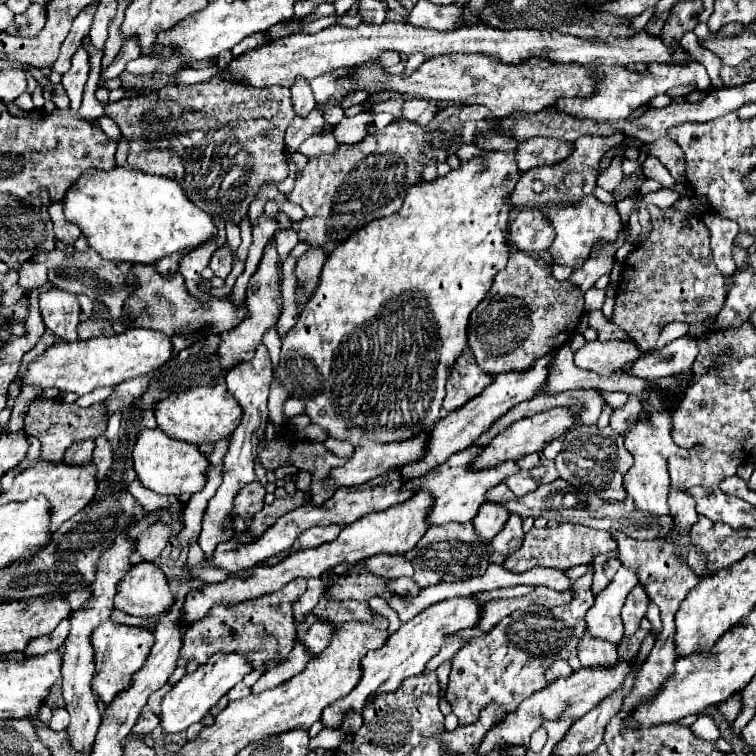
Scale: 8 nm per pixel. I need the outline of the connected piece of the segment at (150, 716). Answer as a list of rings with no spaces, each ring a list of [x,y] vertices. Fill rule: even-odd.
[[[144,709],[142,711],[142,715],[140,715],[140,719],[136,721],[136,725],[134,725],[134,729],[132,729],[132,733],[136,733],[136,735],[150,735],[156,727],[158,727],[158,717],[152,713],[152,711],[148,711],[148,709]]]

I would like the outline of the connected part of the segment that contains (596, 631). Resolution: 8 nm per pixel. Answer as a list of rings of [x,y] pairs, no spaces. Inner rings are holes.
[[[624,565],[618,569],[618,573],[612,577],[610,585],[596,597],[594,607],[586,615],[586,629],[594,637],[614,641],[614,643],[618,643],[622,639],[624,627],[622,627],[620,609],[626,601],[626,595],[638,583],[640,583],[638,575],[632,569],[628,569]]]

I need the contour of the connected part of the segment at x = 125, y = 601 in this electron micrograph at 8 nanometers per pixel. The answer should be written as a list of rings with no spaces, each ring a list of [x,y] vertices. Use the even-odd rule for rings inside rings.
[[[138,563],[122,579],[122,589],[114,599],[116,609],[134,617],[158,617],[174,605],[168,579],[154,563]]]

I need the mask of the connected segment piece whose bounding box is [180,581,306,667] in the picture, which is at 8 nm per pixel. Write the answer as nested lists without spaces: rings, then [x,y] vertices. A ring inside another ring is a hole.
[[[290,581],[290,585],[286,585],[284,589],[268,593],[264,597],[240,601],[234,605],[214,605],[214,609],[210,609],[206,617],[196,621],[188,629],[180,657],[194,659],[204,665],[218,651],[242,651],[246,653],[246,657],[250,657],[250,661],[254,661],[254,667],[276,667],[278,663],[274,661],[274,657],[286,657],[294,647],[296,629],[292,603],[298,601],[304,591],[306,581]]]

